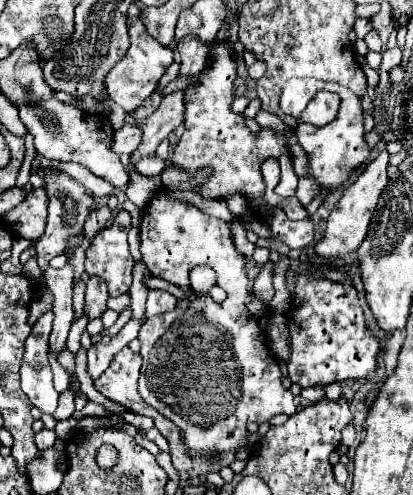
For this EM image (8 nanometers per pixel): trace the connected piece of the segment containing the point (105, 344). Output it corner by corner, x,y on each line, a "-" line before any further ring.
131,317
129,323
115,335
115,337
103,337
101,341
97,341
89,351
87,351
87,357
89,357
89,375
91,379
97,379
111,363
113,355
117,351
121,351
123,347
127,347
129,341
133,341
141,329
141,325
145,323
145,317
141,319
135,319

